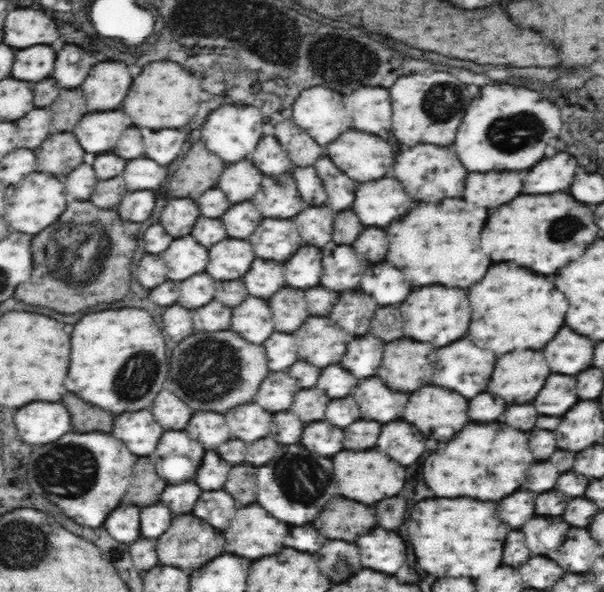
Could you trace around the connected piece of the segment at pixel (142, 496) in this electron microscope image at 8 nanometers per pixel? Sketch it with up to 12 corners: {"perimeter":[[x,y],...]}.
{"perimeter":[[140,457],[122,503],[148,507],[160,499],[166,483],[154,463]]}

